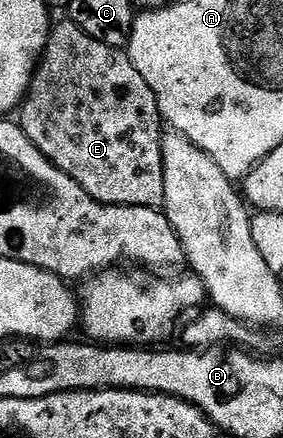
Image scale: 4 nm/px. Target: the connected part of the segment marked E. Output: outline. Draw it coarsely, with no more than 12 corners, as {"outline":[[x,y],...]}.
{"outline":[[51,29],[26,138],[103,204],[163,209],[154,90]]}

